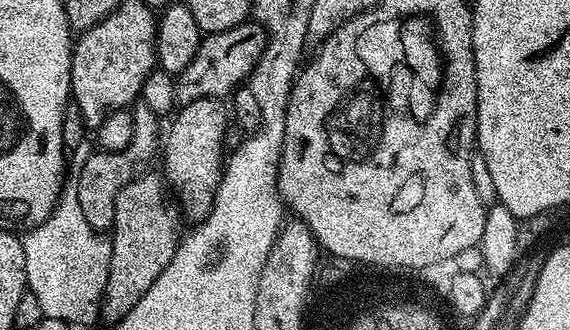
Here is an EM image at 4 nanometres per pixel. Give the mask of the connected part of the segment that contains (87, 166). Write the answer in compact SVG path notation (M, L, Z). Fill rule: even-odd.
M143 104L137 105L132 110L134 120L134 136L130 136L130 144L124 150L101 150L97 149L80 166L80 175L76 178L74 189L78 196L78 204L82 208L82 216L101 232L111 231L114 220L114 200L118 192L126 184L134 181L139 174L145 173L152 162L152 157L157 157L162 146L161 119L150 108Z

